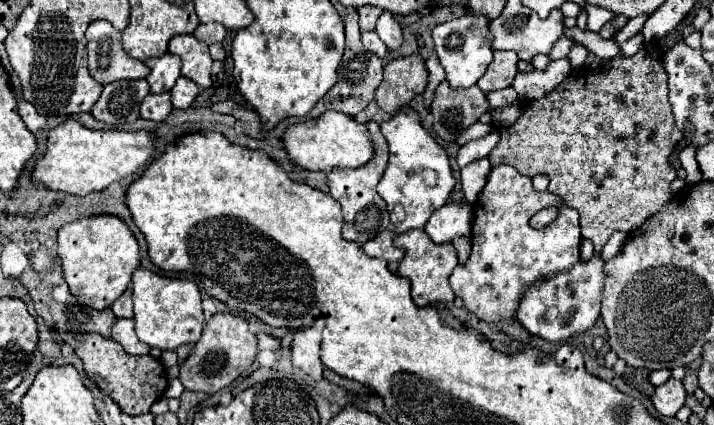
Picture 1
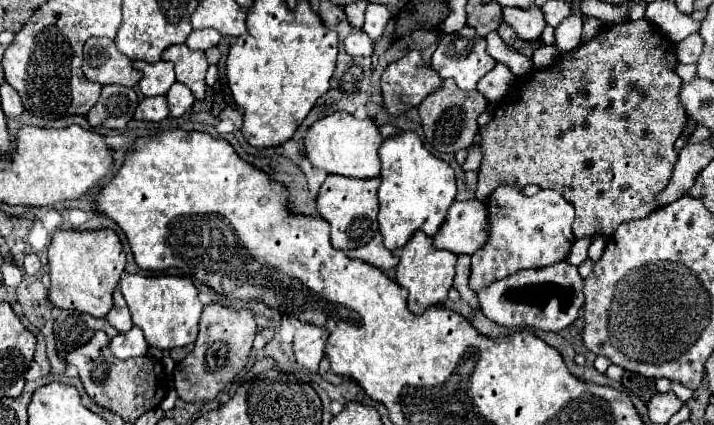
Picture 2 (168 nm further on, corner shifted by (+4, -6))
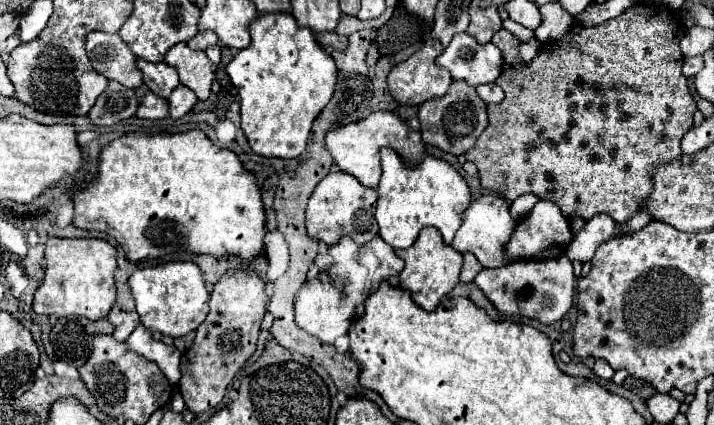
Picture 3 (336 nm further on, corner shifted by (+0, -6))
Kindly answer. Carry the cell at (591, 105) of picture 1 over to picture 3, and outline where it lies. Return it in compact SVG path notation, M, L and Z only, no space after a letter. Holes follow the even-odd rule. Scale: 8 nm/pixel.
M634 4L634 6L626 8L620 16L616 16L612 20L606 20L602 24L596 24L596 26L584 26L580 22L574 22L570 26L570 30L564 34L564 38L554 40L554 42L546 42L542 46L542 50L530 62L524 62L518 56L520 40L516 36L512 36L508 30L500 28L494 34L492 42L502 50L504 72L500 74L496 84L504 90L506 96L504 96L504 100L500 104L488 106L488 120L490 120L490 124L484 130L484 134L480 134L476 146L464 154L466 160L470 160L470 162L474 162L478 166L478 176L480 176L482 188L498 192L508 202L512 202L518 196L530 192L530 194L536 194L542 200L556 202L556 206L560 206L564 216L578 212L584 220L590 220L594 214L600 214L600 212L608 214L616 222L624 222L630 216L634 216L638 206L646 200L646 196L648 196L648 192L652 188L652 182L650 182L652 170L658 164L666 164L666 162L682 156L682 150L680 150L682 136L694 124L692 116L694 116L694 110L696 110L696 102L694 102L694 98L692 98L692 94L688 90L686 78L682 76L684 56L680 54L680 46L678 46L680 38L684 34L686 34L686 26L682 24L682 18L680 18L680 26L678 26L670 8L660 6L660 4Z

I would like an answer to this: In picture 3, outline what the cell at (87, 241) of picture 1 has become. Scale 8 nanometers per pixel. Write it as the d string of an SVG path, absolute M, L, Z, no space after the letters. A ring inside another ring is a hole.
M48 238L44 280L34 292L32 308L36 314L66 318L84 316L88 320L106 318L116 300L116 248L106 240L94 238Z

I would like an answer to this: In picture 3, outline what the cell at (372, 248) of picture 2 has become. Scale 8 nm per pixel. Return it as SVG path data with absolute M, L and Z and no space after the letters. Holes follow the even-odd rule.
M380 236L372 238L364 246L356 246L352 238L342 238L336 246L328 246L328 252L318 254L314 258L314 266L316 274L306 280L306 284L294 298L296 324L308 334L318 336L322 342L332 344L338 336L346 334L354 318L364 312L364 300L368 298L368 294L372 294L390 276L402 272L404 260L396 256L392 246L388 246ZM360 254L366 254L368 262L378 262L378 266L374 266L374 270L370 272L368 266L360 262Z

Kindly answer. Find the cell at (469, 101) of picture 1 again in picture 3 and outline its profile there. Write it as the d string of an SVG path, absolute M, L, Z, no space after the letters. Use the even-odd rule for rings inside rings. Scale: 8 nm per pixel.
M452 82L450 90L442 98L432 98L428 102L422 102L422 106L418 110L424 142L440 148L444 152L450 152L454 156L464 154L466 150L470 150L476 144L478 136L488 126L486 104L484 106L482 104L484 102L476 94L476 88L468 86L466 82Z

